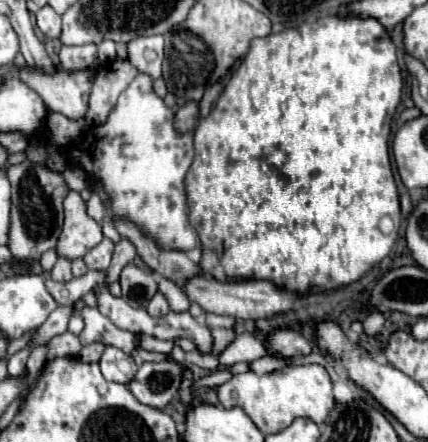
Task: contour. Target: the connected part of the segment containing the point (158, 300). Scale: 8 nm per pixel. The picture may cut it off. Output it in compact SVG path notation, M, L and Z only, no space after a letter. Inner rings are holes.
M157 292L157 294L151 298L149 306L147 306L147 312L149 312L151 316L165 316L169 310L171 310L171 308L169 308L169 302L167 302L167 298L165 298L161 292Z

